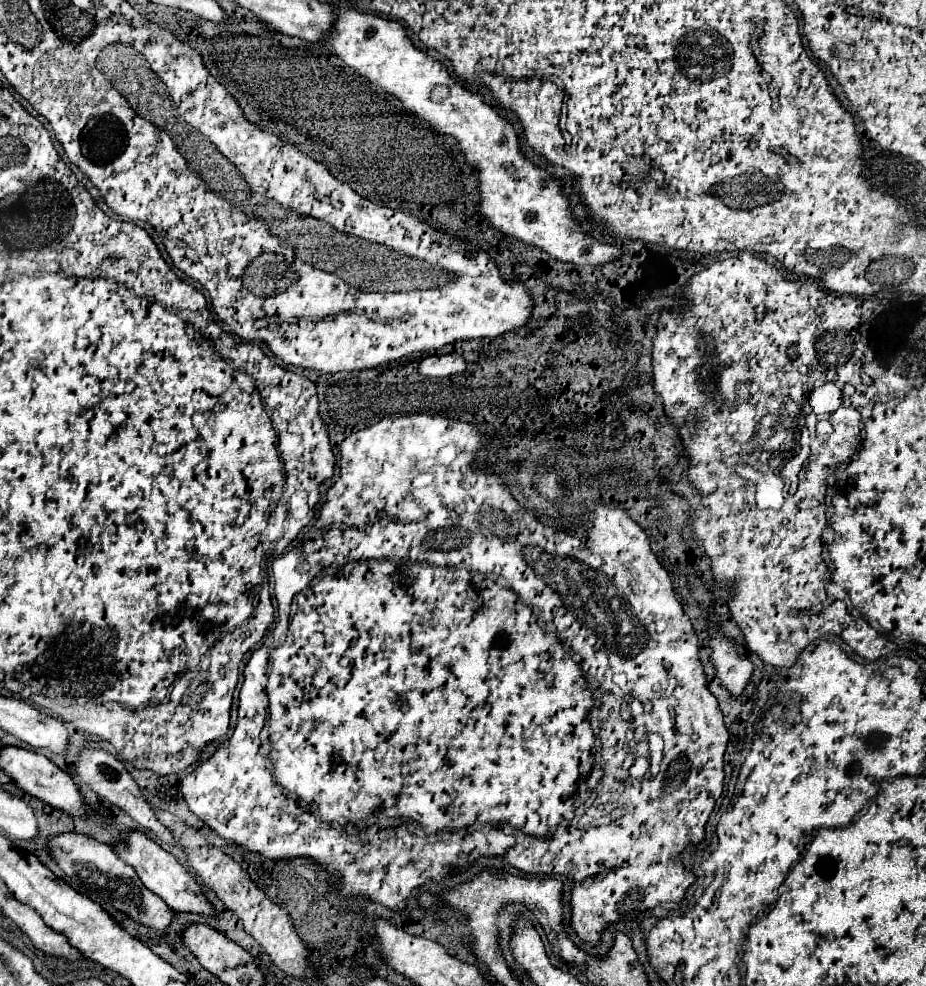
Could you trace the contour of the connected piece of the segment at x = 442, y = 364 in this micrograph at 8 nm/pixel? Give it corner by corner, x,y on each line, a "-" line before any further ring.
446,353
446,355
432,355
420,361
418,373
424,377
446,377
464,371
464,359
458,353

